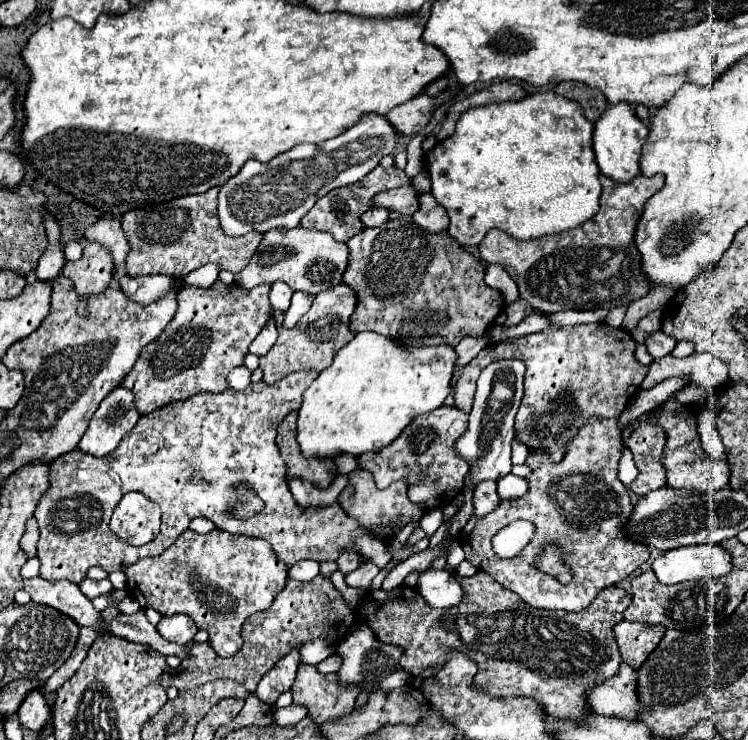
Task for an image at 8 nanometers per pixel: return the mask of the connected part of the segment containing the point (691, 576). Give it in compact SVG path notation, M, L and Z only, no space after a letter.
M682 546L662 552L652 562L656 578L670 586L686 580L702 580L726 576L732 568L732 558L722 546Z

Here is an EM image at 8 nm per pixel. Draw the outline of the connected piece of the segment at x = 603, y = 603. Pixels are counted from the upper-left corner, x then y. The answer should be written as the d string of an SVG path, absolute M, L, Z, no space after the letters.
M476 572L472 578L456 578L464 588L464 600L454 608L430 608L430 604L426 604L426 600L422 600L414 588L400 586L396 588L396 598L382 602L378 614L370 616L368 624L374 634L382 642L400 646L404 650L402 668L406 668L406 672L410 672L414 678L430 678L442 670L450 650L460 650L476 660L478 674L474 684L478 684L478 688L484 692L492 696L530 696L538 700L554 718L584 720L592 712L588 704L590 688L602 680L608 680L620 668L622 658L612 628L622 620L624 610L630 606L630 594L620 586L612 586L612 590L602 590L582 612L550 612L528 606L518 598L518 594L506 590L486 572Z

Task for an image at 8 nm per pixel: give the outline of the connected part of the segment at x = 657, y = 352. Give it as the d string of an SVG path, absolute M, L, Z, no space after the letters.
M654 332L646 342L646 348L648 348L650 356L654 356L654 358L668 356L674 350L674 346L676 346L676 340L666 336L664 332Z

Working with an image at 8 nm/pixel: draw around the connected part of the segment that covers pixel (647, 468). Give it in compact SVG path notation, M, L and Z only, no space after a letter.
M646 412L622 430L622 442L634 454L634 464L638 468L638 478L630 486L630 490L638 496L646 496L666 484L666 468L662 468L666 434L660 424L650 420L650 416L652 412Z

